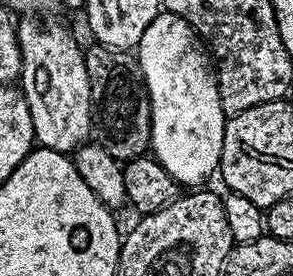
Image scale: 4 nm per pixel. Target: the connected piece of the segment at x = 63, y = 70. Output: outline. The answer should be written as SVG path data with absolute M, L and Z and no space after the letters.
M25 16L17 22L17 39L21 49L19 89L25 95L27 108L31 108L34 139L44 149L69 154L90 141L94 129L91 84L83 46L73 39L67 27L53 21L57 20Z

